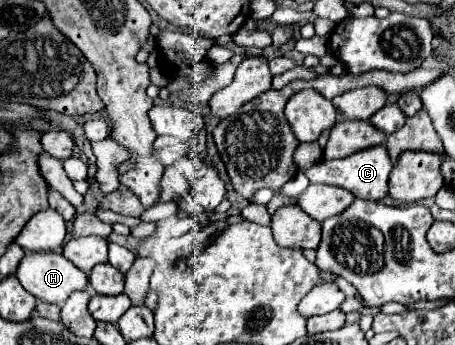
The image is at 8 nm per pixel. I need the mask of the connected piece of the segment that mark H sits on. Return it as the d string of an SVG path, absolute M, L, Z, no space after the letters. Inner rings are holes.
M26 251L22 261L20 261L20 265L18 265L16 277L22 283L22 287L28 293L32 293L36 299L40 299L44 303L54 303L54 305L62 305L70 297L70 293L88 287L88 275L84 271L74 267L60 253L50 253L50 251L48 253Z

